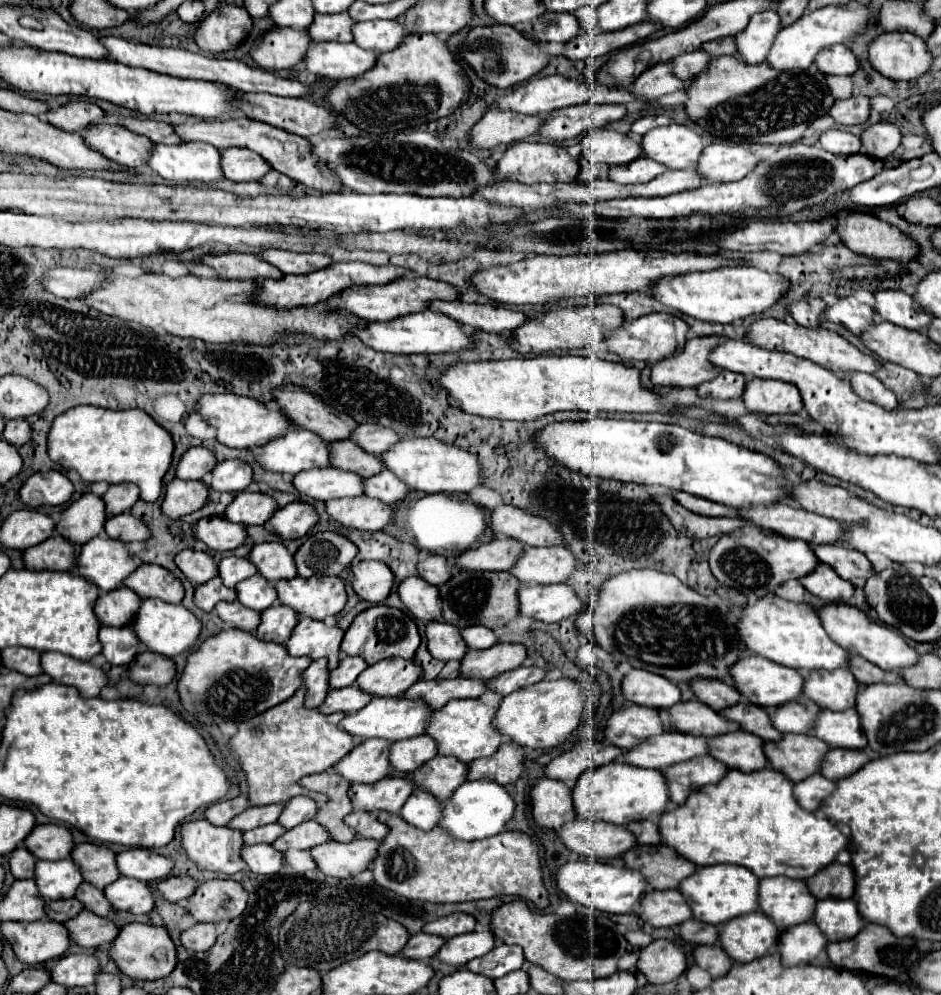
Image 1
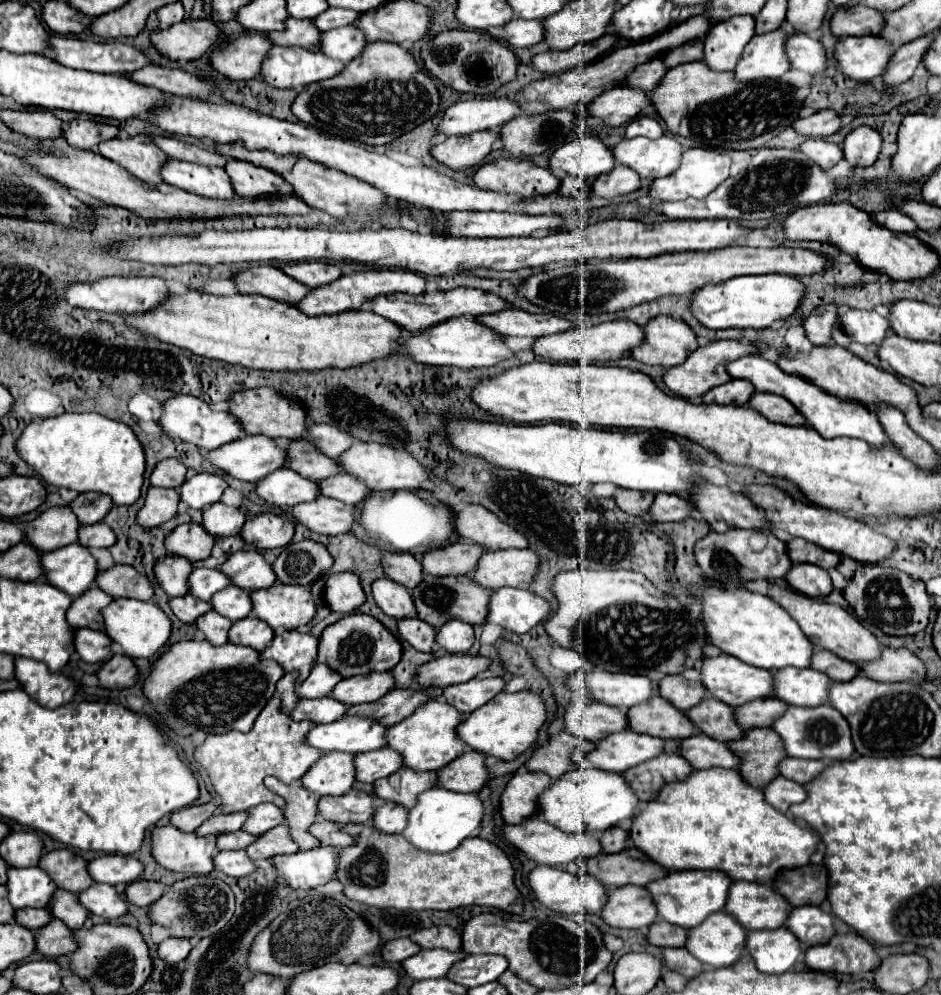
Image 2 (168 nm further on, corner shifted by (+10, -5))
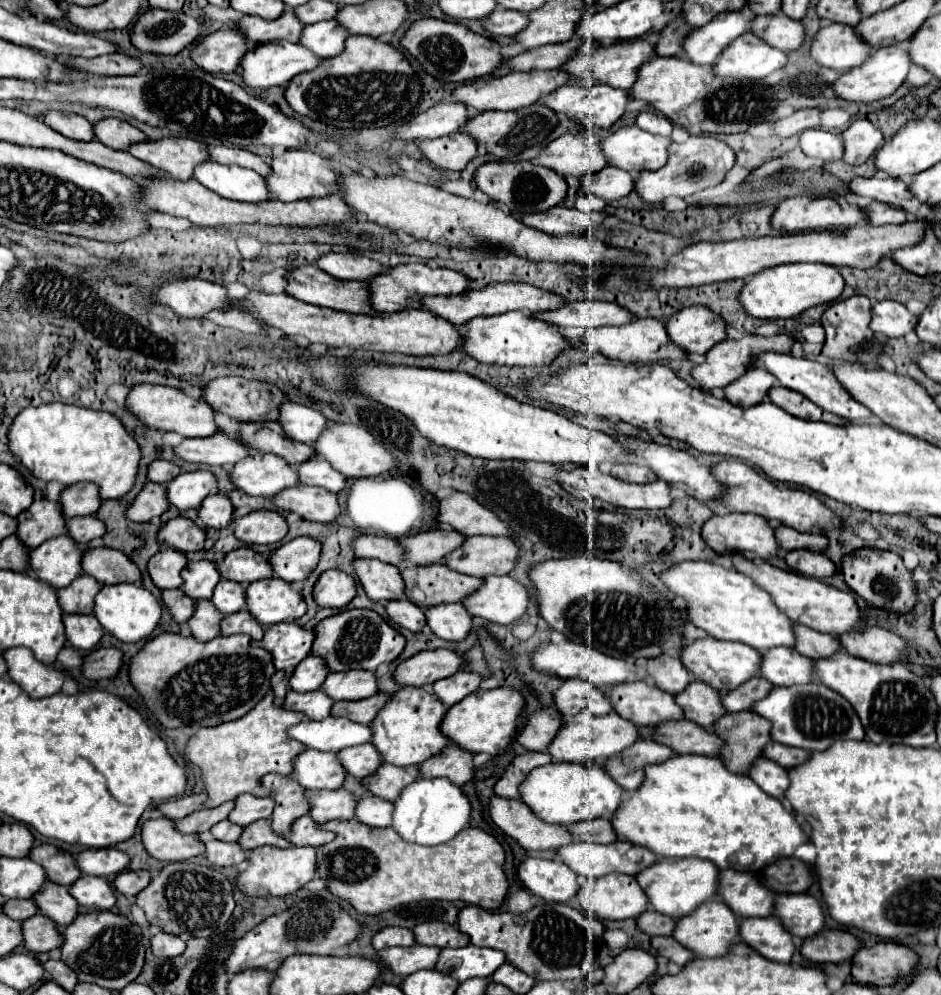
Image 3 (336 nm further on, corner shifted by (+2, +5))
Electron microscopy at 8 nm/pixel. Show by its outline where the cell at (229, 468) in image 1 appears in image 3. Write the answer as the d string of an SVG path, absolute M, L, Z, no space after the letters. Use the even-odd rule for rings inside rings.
M204 470L178 474L170 484L166 484L166 498L180 512L188 508L198 508L202 498L214 492L218 492L216 478L214 474Z

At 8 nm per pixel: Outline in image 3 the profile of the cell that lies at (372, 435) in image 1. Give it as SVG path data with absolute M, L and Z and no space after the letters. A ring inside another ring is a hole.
M284 402L278 412L280 412L278 424L288 434L288 438L296 442L312 444L326 426L326 418L320 412L302 404Z

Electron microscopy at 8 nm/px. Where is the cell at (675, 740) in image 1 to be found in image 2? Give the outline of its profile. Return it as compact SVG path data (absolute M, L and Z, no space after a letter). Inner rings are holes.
M618 732L602 740L594 752L584 754L580 748L574 752L576 764L582 768L600 768L610 772L626 772L642 762L648 762L664 752L664 740L644 736L638 732Z

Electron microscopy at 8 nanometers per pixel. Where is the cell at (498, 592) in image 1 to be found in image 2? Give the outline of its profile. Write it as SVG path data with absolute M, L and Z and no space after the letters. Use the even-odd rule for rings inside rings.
M424 576L426 580L422 580L420 588L412 590L414 596L414 604L418 610L418 618L426 620L430 626L440 628L450 620L462 620L468 622L472 626L476 624L486 624L488 620L488 604L490 604L490 596L494 594L494 590L480 586L478 582L470 580L470 576Z

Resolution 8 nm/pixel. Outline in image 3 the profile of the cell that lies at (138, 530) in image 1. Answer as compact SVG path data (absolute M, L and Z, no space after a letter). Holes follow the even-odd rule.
M94 516L68 518L66 528L68 528L68 536L80 546L86 546L90 540L100 538L104 534L104 524Z

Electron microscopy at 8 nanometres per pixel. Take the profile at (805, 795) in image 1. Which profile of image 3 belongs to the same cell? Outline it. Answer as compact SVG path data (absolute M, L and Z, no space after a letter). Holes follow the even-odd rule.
M756 758L756 762L752 762L752 770L748 772L748 776L770 796L778 798L786 792L790 778L788 778L788 770L778 766L776 762L768 760L768 758Z

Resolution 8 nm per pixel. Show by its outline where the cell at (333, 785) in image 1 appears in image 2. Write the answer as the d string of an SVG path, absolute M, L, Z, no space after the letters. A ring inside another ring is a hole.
M272 776L264 780L266 788L270 788L274 794L282 796L288 804L284 808L286 822L292 828L292 838L300 844L300 850L310 850L320 846L318 838L314 838L308 830L316 822L318 816L318 796L304 788L300 782L284 784Z

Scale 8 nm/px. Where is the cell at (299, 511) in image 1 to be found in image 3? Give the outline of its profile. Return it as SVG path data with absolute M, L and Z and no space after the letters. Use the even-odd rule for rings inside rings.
M256 510L234 520L234 536L244 544L274 544L280 542L286 532L286 520L270 510Z

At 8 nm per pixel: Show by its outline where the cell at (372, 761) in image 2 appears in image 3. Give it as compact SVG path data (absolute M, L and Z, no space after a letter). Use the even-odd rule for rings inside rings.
M370 742L352 746L352 748L344 748L336 756L338 756L342 768L356 778L364 778L364 776L372 774L372 770L376 770L376 766L382 764L380 756L376 756L376 748Z

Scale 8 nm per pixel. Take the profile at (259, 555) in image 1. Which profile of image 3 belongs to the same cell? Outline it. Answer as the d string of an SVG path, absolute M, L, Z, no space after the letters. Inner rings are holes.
M238 548L228 552L216 570L224 580L232 580L240 584L272 578L272 568L268 566L268 560L264 560L258 552L250 548Z

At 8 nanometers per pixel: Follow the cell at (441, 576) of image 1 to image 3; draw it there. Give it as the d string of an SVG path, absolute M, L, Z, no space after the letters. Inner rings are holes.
M360 534L352 540L352 552L358 558L378 558L382 562L400 566L404 564L404 552L394 538Z

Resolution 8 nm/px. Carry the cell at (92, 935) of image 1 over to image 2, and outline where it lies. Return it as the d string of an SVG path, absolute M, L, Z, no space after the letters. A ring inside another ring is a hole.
M52 918L50 924L40 930L40 934L36 936L36 944L38 944L38 952L42 952L48 958L72 954L78 948L74 932L56 918Z

